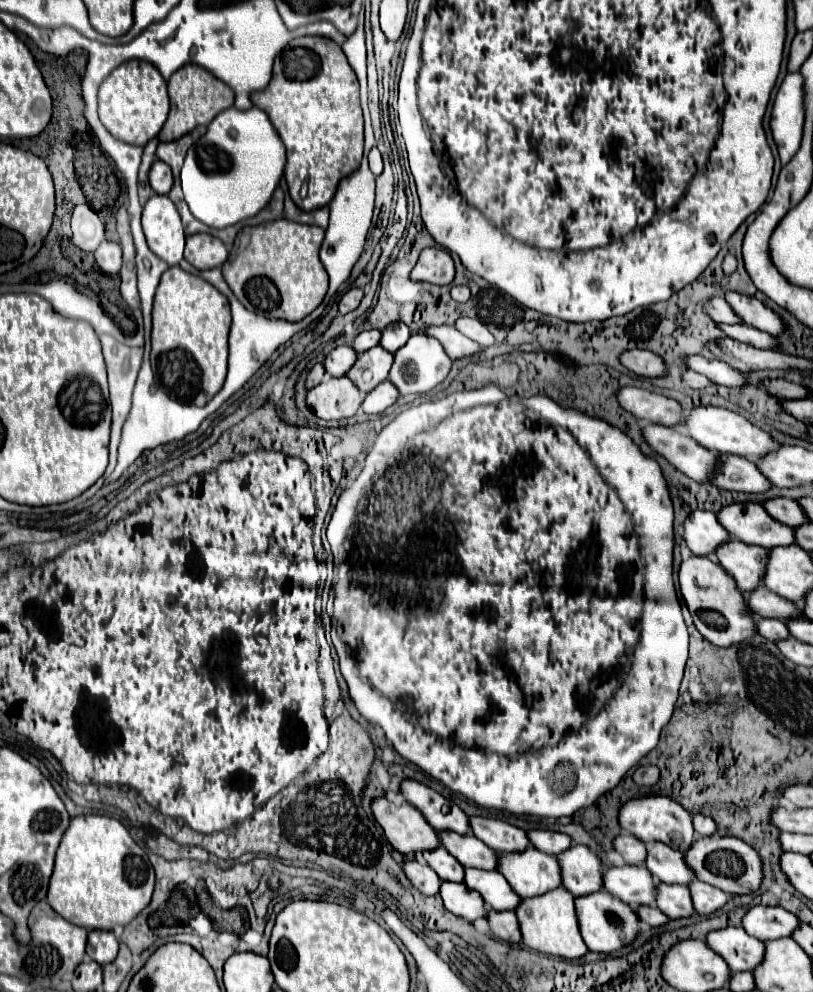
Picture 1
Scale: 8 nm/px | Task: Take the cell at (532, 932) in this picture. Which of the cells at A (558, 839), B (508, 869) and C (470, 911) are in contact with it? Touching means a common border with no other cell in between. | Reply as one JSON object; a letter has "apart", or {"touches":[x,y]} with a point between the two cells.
{"A":"apart","B":{"touches":[543,893]},"C":"apart"}

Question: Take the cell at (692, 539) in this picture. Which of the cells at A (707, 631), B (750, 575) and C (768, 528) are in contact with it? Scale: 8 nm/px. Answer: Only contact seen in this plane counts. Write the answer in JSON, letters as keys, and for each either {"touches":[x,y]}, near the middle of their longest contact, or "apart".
{"A":{"touches":[701,555]},"B":{"touches":[719,546]},"C":{"touches":[723,526]}}

